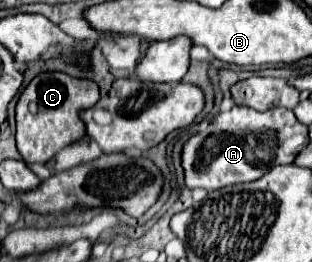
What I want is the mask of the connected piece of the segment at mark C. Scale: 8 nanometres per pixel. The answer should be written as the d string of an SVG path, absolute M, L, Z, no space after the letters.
M43 71L23 89L17 107L17 149L25 163L45 163L57 151L85 135L79 111L99 101L99 85L87 77L71 77L61 71Z

